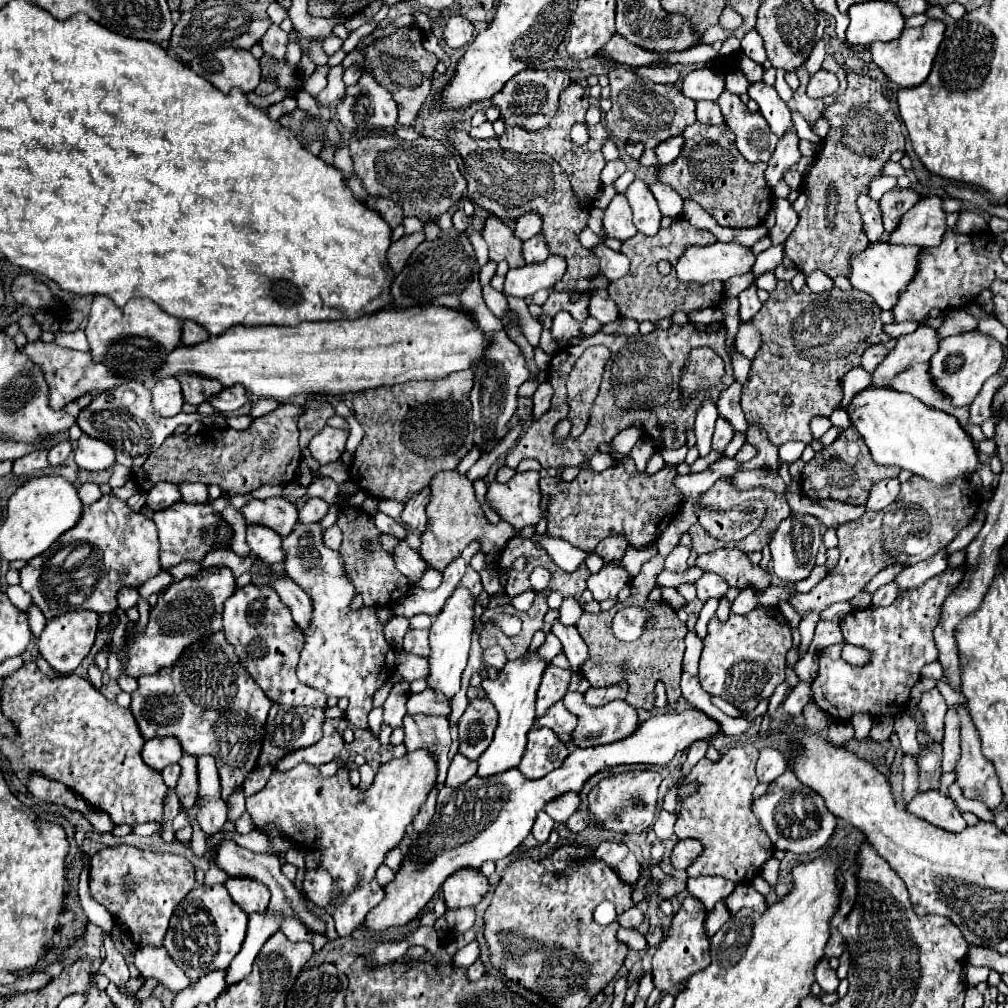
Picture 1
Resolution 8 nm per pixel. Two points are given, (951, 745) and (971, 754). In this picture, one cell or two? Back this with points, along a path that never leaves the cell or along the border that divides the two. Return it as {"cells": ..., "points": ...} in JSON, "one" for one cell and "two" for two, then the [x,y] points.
{"cells":"two","points":[[955,772],[957,762],[960,760],[961,757],[961,719],[960,716],[957,714],[958,705]]}

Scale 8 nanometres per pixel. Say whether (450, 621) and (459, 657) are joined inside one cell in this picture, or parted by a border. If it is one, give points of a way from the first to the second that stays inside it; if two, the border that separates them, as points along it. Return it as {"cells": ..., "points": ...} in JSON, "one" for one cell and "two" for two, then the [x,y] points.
{"cells":"one","points":[[452,639]]}

